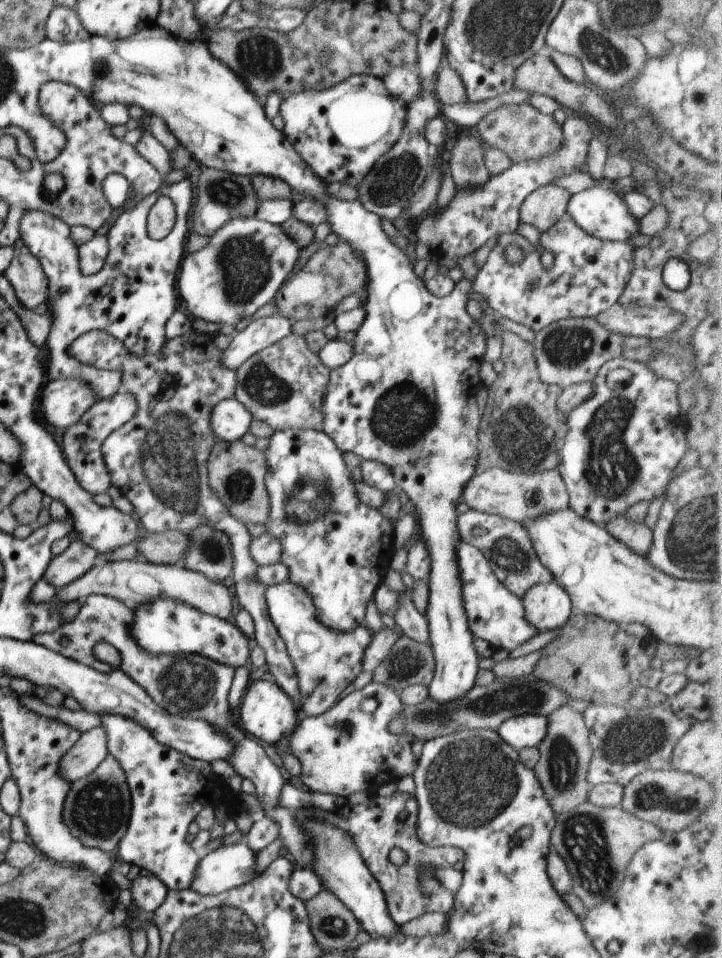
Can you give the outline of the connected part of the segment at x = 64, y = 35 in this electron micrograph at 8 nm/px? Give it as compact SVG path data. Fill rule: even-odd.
M54 6L47 19L45 34L57 42L88 40L90 32L82 26L76 10L66 6Z

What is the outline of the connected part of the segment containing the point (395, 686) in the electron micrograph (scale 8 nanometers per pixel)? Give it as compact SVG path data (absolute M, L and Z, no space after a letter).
M401 637L386 654L372 681L384 684L398 695L408 686L429 686L435 672L435 657L431 646Z

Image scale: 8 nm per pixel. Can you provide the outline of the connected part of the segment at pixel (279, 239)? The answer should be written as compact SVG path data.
M255 216L234 218L212 234L208 246L184 256L178 276L180 298L194 319L234 327L272 301L294 270L300 250L280 225Z

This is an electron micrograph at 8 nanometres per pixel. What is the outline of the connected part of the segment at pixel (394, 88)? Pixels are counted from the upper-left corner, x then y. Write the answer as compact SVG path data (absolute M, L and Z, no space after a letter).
M412 64L392 68L382 76L382 82L388 94L400 98L404 104L412 104L420 96L420 74Z

